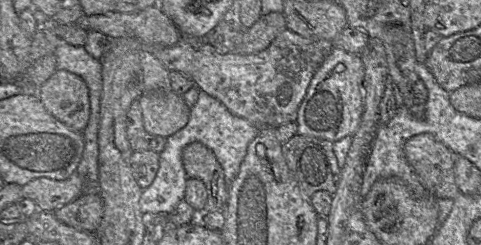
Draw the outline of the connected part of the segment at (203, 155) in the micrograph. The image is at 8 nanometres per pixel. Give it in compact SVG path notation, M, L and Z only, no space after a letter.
M192 142L183 149L182 161L187 176L201 180L206 186L208 199L202 213L223 210L228 199L228 185L225 181L222 166L218 162L214 152L201 142Z

